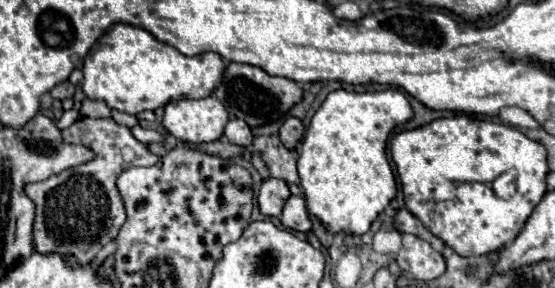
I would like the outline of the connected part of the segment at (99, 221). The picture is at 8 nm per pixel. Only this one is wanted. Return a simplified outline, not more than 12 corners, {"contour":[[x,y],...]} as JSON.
{"contour":[[114,119],[62,131],[96,157],[26,185],[34,249],[94,261],[126,221],[116,177],[160,159]]}

